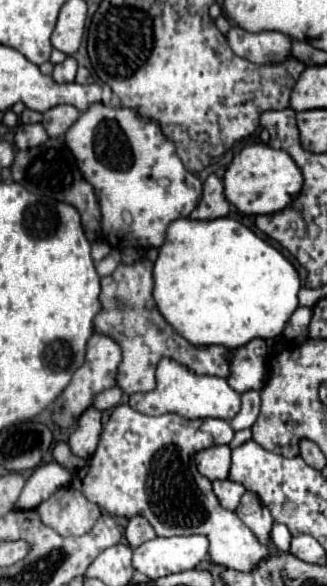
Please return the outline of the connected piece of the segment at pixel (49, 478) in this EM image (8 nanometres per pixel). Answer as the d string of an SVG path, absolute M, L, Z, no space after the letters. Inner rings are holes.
M55 460L45 462L33 470L33 474L27 478L25 488L17 500L19 510L33 510L43 500L47 500L57 488L67 486L71 482L71 472L67 472L61 464Z

